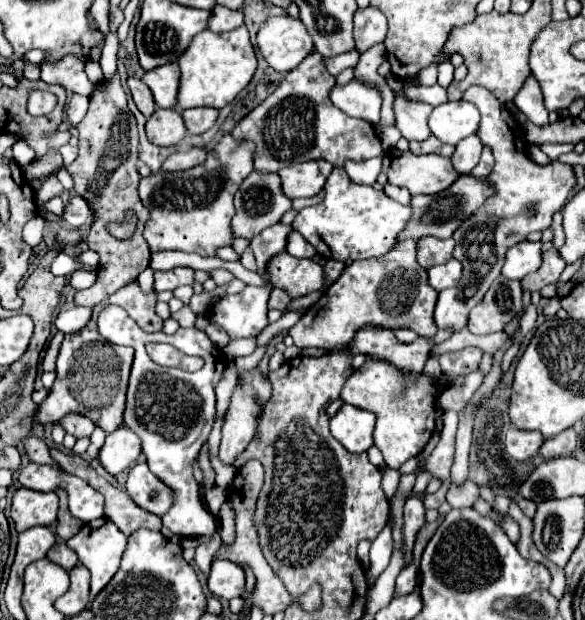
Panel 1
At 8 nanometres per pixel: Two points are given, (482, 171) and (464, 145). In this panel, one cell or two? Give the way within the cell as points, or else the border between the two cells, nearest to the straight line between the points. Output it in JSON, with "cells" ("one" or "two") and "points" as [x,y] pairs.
{"cells":"two","points":[[469,175],[469,172],[471,172],[471,170],[473,170],[473,168],[475,168],[475,166],[477,166],[477,164],[479,163],[484,147]]}

